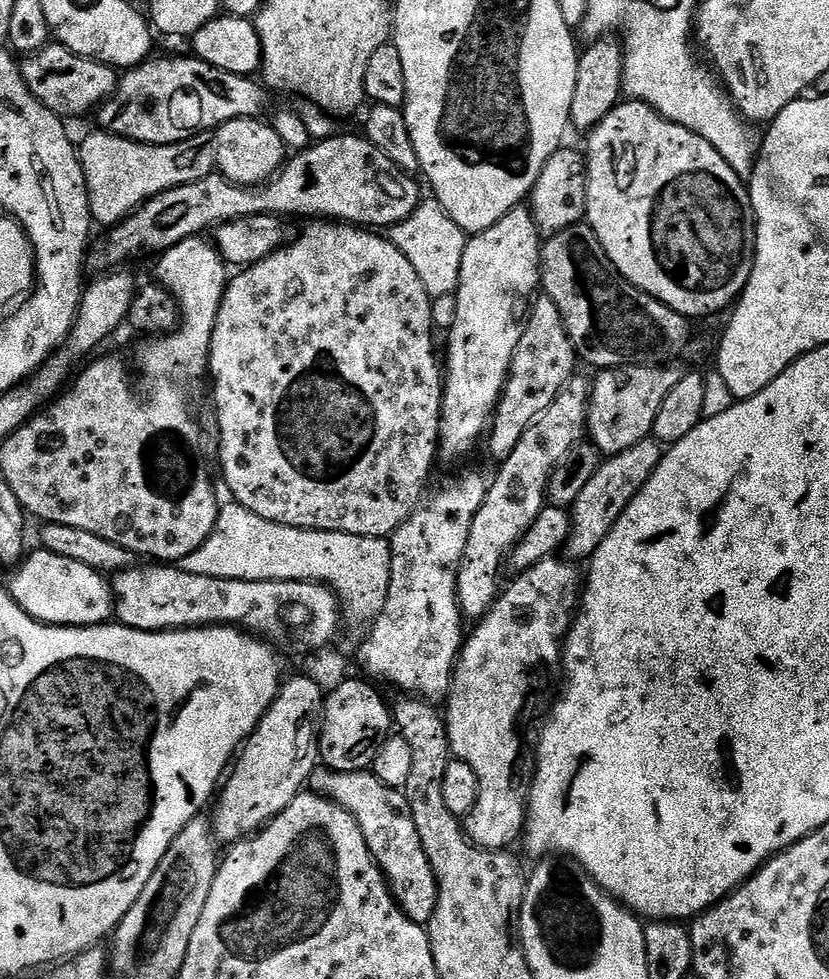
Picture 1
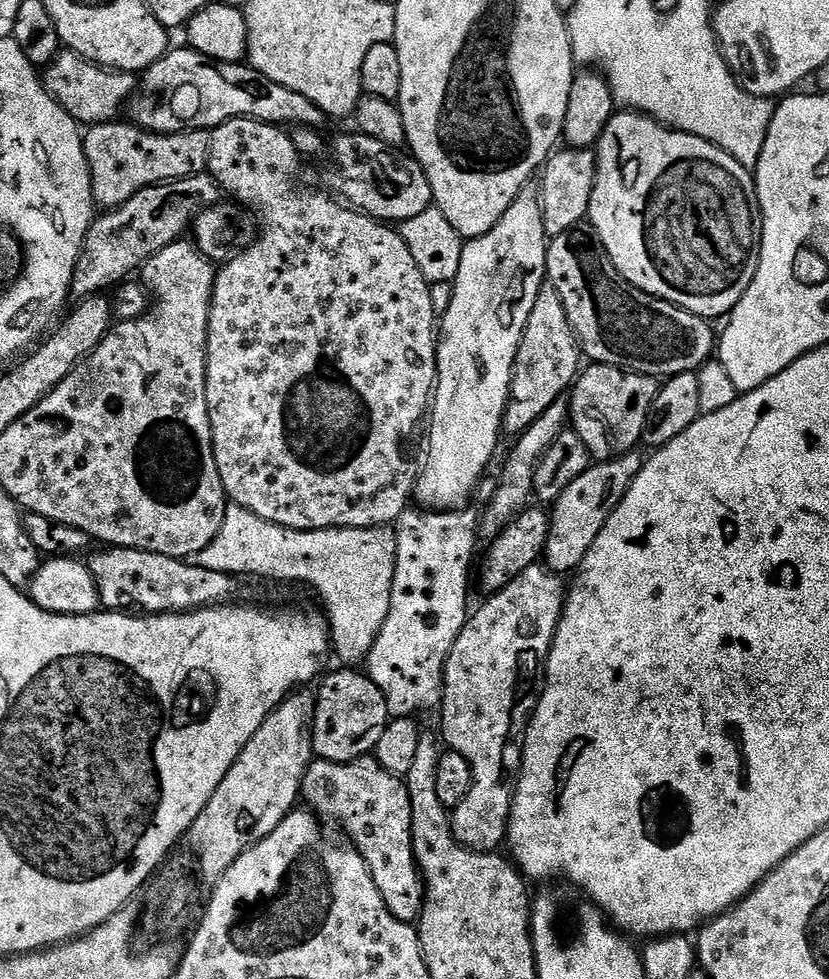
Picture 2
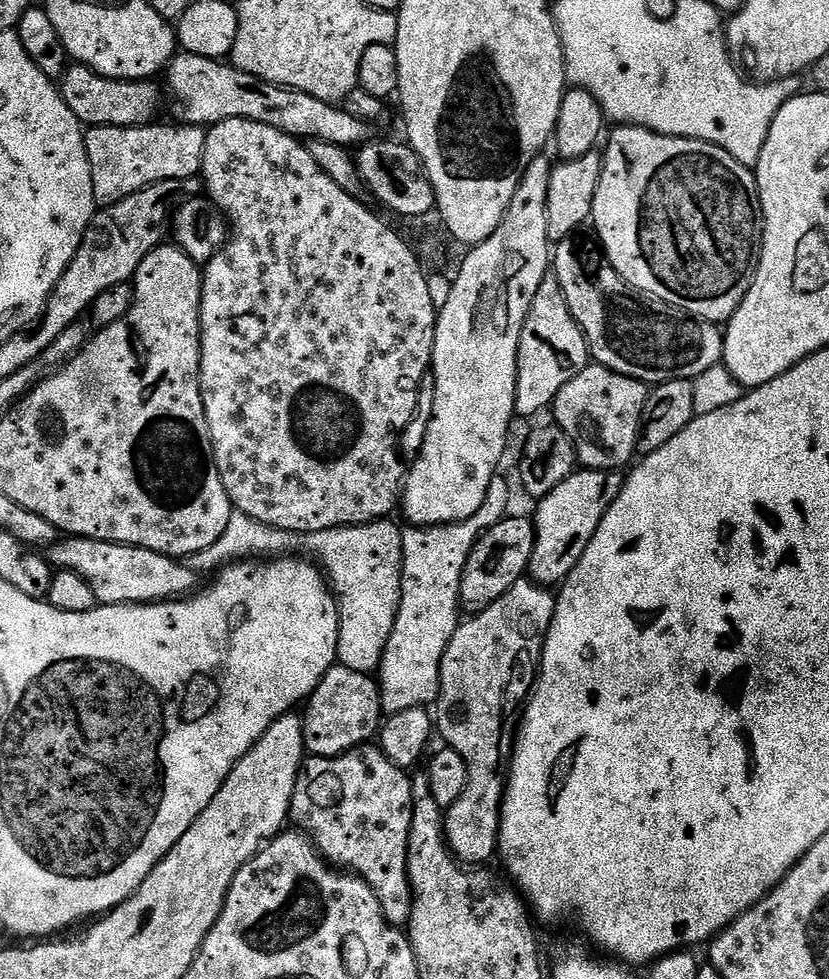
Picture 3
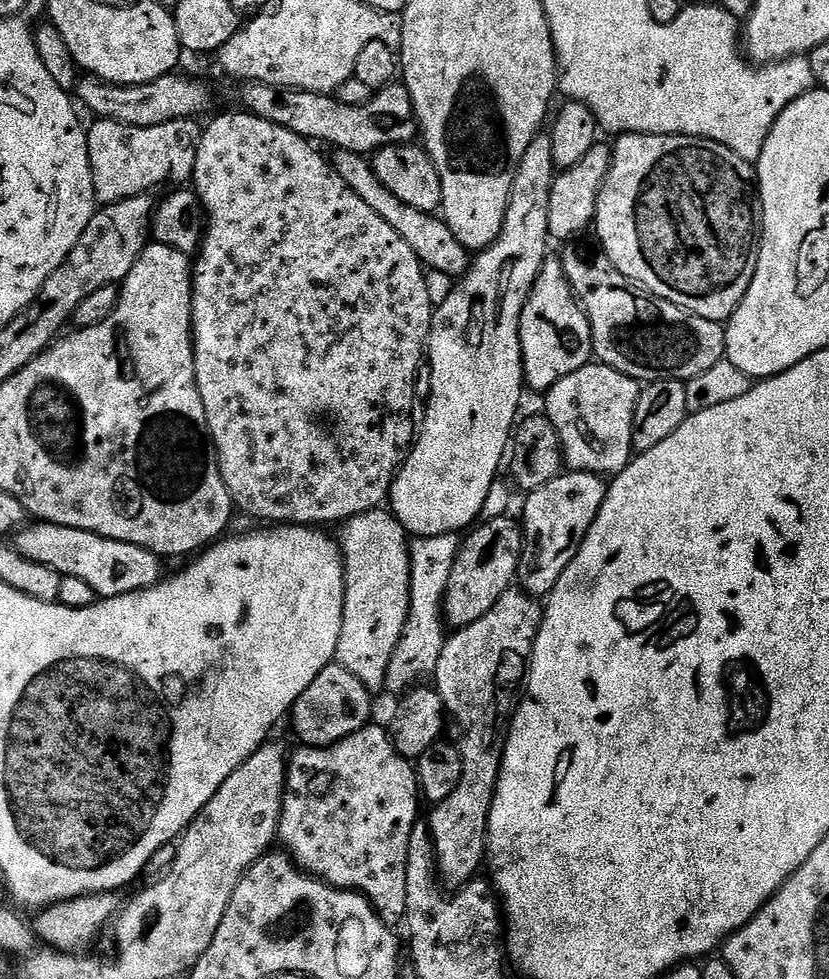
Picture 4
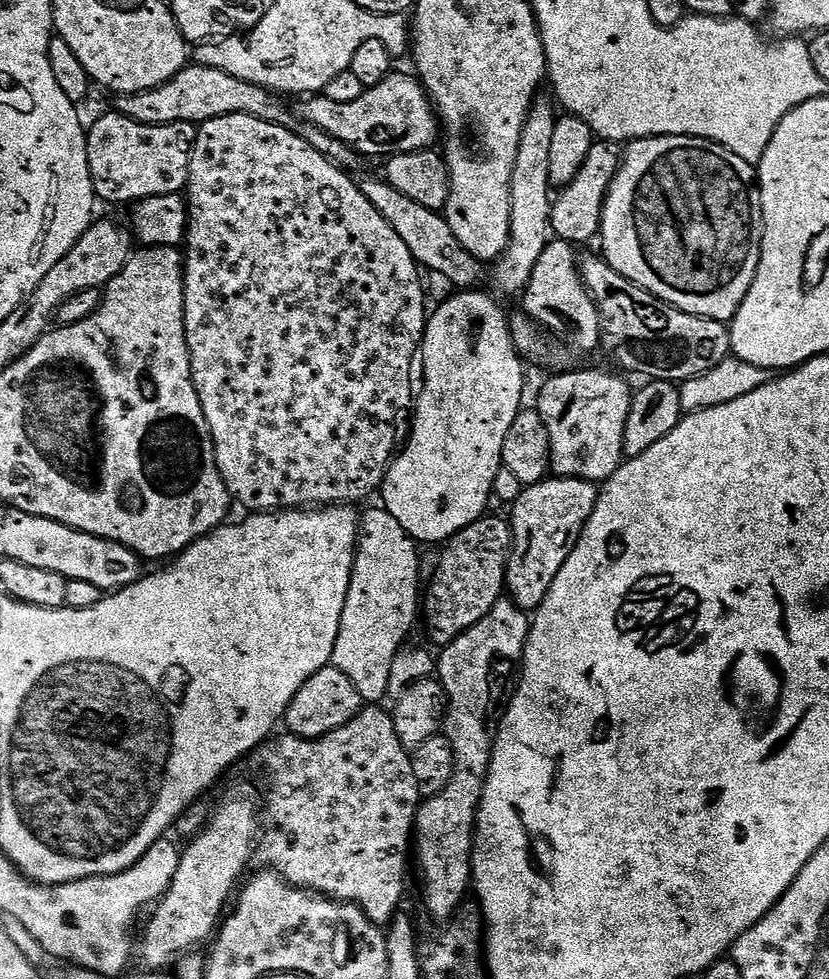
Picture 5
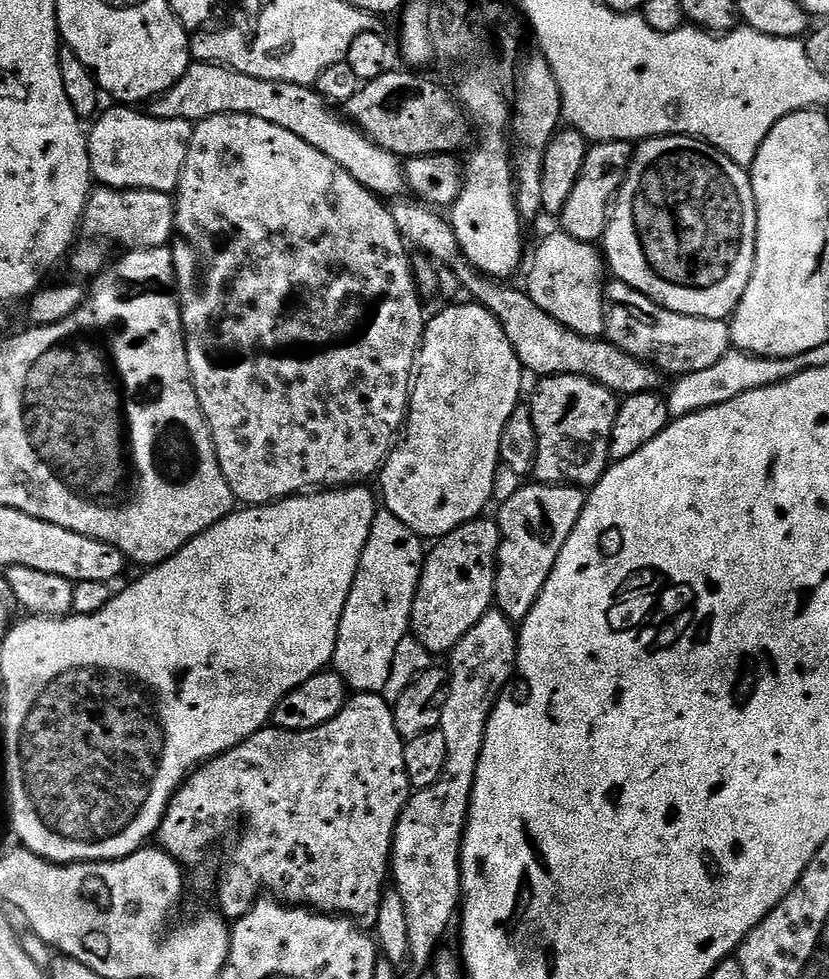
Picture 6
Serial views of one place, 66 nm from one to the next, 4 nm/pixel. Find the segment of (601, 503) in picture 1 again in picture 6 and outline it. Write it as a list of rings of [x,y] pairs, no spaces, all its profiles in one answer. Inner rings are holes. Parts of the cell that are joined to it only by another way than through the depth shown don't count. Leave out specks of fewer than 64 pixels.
[[[528,482],[525,488],[520,488],[500,508],[498,523],[500,525],[500,553],[496,556],[496,598],[495,607],[506,618],[513,622],[522,622],[534,610],[534,602],[542,594],[562,548],[570,538],[578,518],[586,503],[585,489],[571,484],[538,484]]]

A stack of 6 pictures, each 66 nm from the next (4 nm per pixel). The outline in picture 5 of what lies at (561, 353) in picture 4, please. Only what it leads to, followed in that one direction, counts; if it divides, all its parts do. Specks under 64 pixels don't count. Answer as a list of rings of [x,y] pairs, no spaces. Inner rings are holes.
[[[549,239],[546,250],[542,250],[542,258],[534,262],[530,282],[523,292],[523,315],[536,321],[549,337],[555,338],[561,345],[564,343],[565,349],[592,352],[600,348],[600,315],[588,287],[580,279],[578,252],[573,245],[565,240]]]

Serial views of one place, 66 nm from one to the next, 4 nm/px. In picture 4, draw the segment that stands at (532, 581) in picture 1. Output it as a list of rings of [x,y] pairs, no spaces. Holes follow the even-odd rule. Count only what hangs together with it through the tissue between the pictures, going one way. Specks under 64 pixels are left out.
[[[513,586],[506,590],[506,594],[502,594],[502,598],[498,598],[498,602],[494,602],[490,611],[478,618],[478,622],[470,622],[470,626],[455,629],[442,646],[434,673],[434,687],[440,693],[450,721],[446,728],[447,739],[458,750],[458,754],[462,754],[462,778],[458,786],[454,786],[454,794],[431,809],[430,831],[438,876],[449,889],[464,887],[485,863],[490,806],[494,802],[496,779],[500,776],[504,743],[508,737],[510,705],[517,699],[516,691],[519,688],[521,691],[525,683],[528,661],[543,617],[541,601],[535,596],[529,596],[523,588]]]

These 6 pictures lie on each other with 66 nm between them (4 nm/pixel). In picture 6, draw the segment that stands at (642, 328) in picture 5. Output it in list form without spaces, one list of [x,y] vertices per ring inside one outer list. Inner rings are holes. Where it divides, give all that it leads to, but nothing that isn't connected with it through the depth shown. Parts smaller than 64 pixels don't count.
[[[613,279],[604,288],[604,330],[606,338],[626,354],[651,364],[661,373],[679,378],[688,372],[714,366],[733,347],[728,320],[711,320],[666,310],[638,290]]]

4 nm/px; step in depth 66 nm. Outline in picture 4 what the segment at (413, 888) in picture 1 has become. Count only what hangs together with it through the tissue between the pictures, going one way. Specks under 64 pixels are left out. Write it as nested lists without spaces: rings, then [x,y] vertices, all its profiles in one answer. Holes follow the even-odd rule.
[[[370,722],[362,730],[342,738],[325,748],[297,747],[296,753],[291,753],[288,762],[288,777],[284,779],[284,801],[280,807],[280,826],[278,829],[278,844],[281,844],[283,851],[287,853],[293,864],[302,872],[307,872],[309,876],[315,876],[317,880],[322,880],[331,888],[339,888],[350,892],[359,892],[365,896],[371,904],[380,921],[387,928],[395,929],[396,924],[403,925],[406,920],[406,854],[410,850],[410,834],[414,826],[421,819],[420,804],[422,797],[420,794],[420,784],[416,781],[416,769],[413,761],[407,760],[394,746],[392,737],[387,727],[379,728],[376,722]]]

